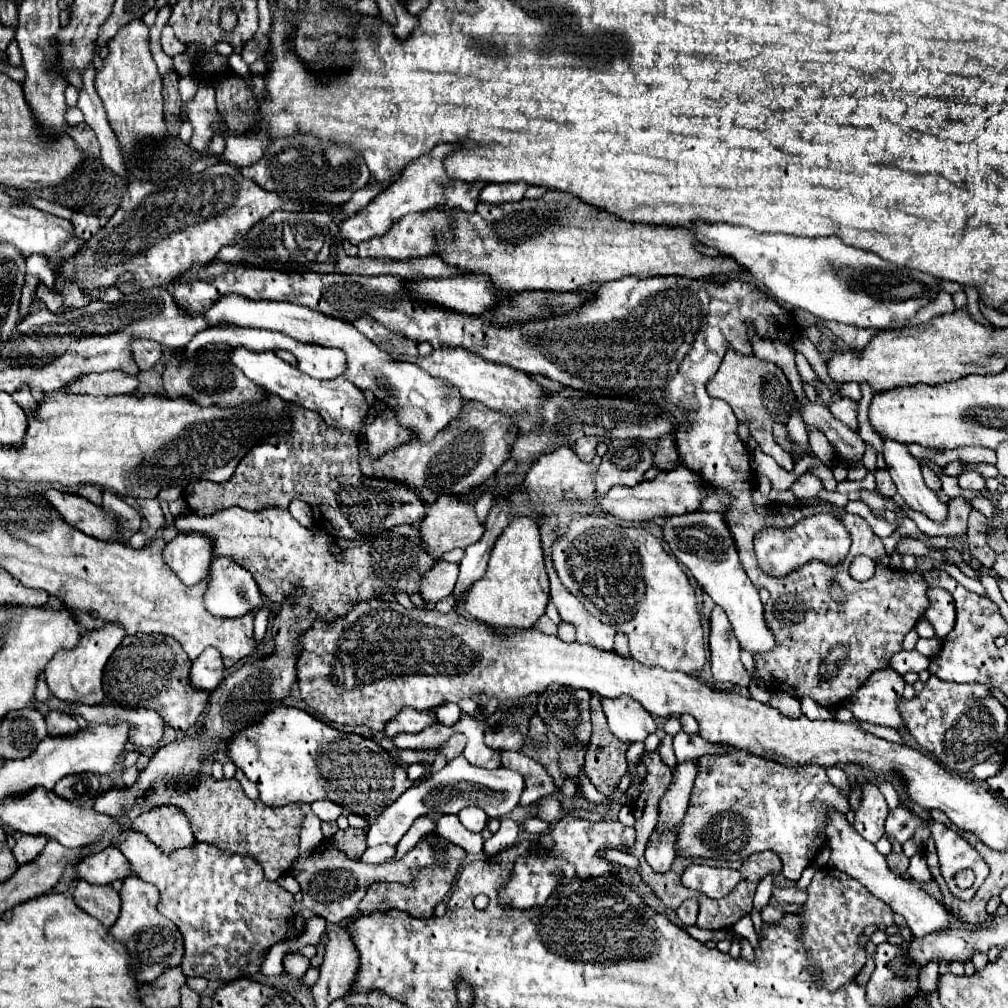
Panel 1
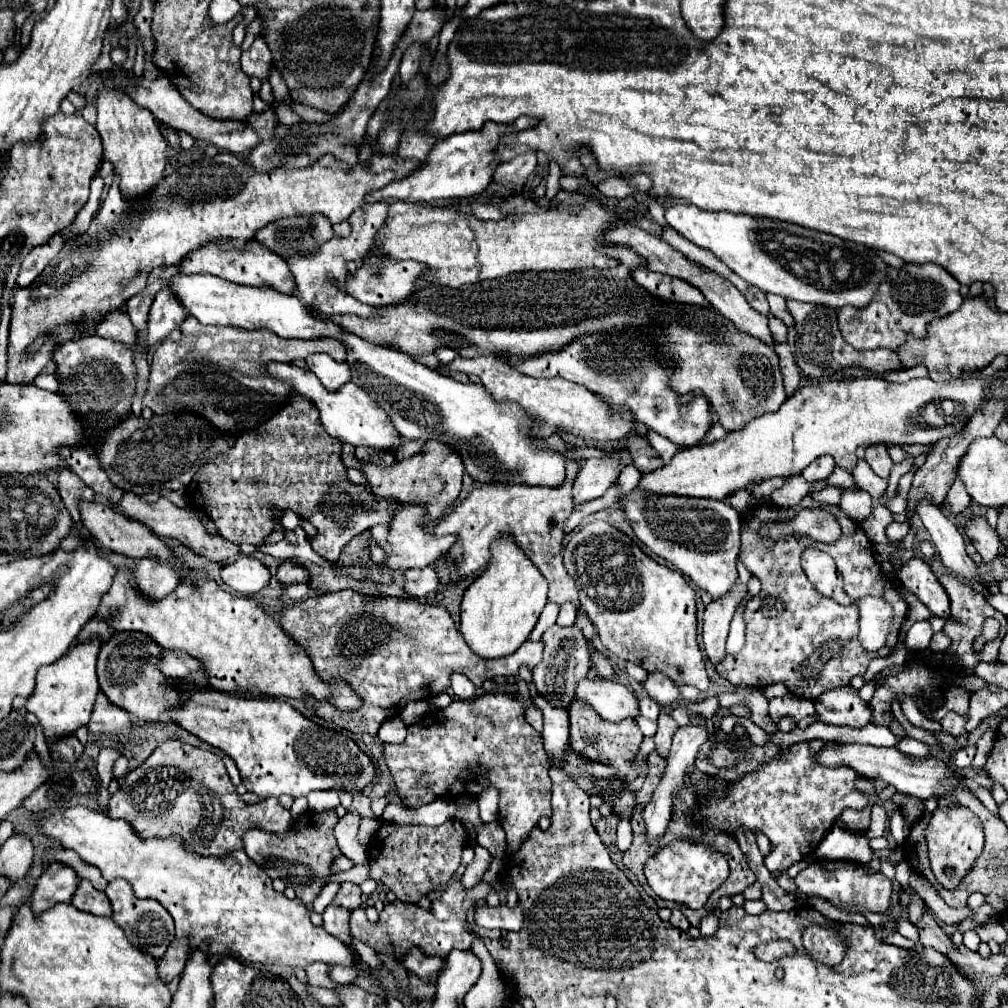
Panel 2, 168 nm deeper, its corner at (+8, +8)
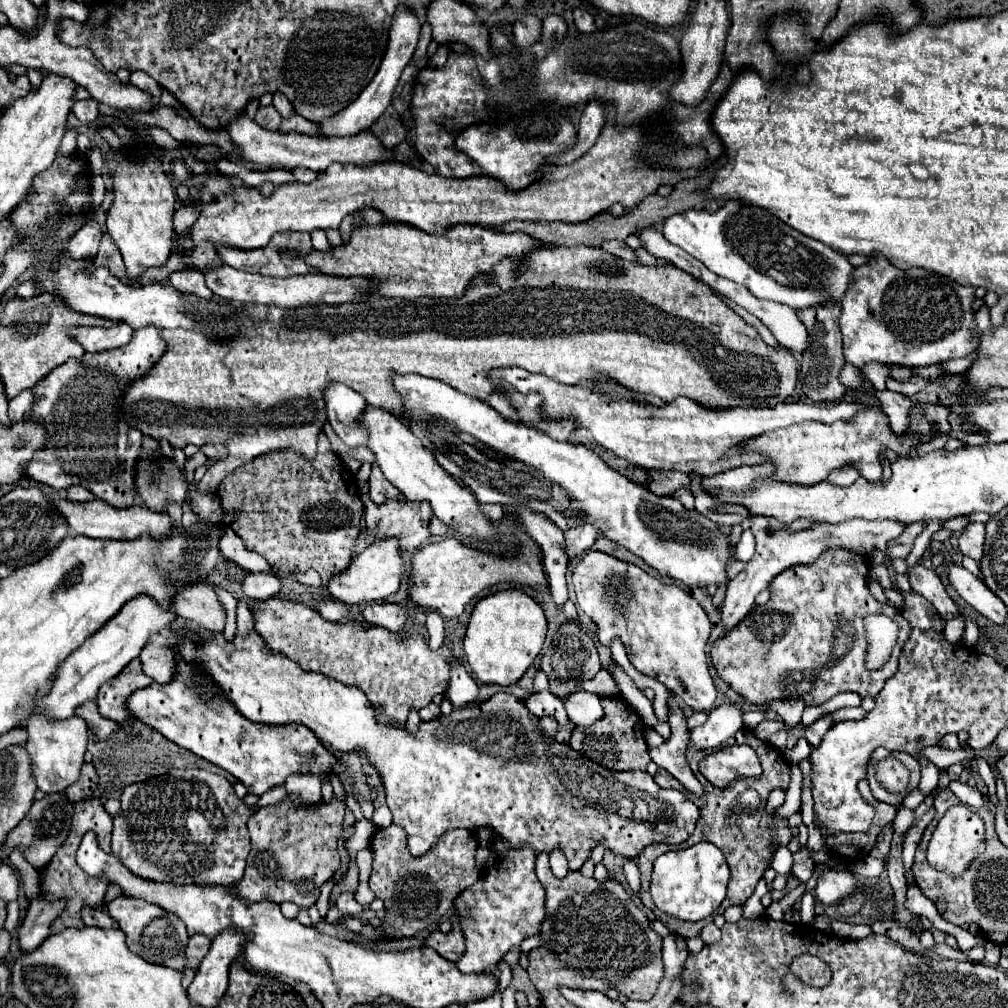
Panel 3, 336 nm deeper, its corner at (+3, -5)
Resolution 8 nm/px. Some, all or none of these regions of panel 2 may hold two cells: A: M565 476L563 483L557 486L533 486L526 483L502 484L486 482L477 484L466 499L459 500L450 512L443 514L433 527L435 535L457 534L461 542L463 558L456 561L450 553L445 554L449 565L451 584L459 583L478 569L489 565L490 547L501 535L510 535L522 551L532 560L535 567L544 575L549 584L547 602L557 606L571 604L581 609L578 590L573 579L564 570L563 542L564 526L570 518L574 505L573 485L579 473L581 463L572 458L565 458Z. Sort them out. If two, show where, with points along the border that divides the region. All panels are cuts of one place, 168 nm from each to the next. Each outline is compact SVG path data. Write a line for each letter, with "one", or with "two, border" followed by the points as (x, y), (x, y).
A: one

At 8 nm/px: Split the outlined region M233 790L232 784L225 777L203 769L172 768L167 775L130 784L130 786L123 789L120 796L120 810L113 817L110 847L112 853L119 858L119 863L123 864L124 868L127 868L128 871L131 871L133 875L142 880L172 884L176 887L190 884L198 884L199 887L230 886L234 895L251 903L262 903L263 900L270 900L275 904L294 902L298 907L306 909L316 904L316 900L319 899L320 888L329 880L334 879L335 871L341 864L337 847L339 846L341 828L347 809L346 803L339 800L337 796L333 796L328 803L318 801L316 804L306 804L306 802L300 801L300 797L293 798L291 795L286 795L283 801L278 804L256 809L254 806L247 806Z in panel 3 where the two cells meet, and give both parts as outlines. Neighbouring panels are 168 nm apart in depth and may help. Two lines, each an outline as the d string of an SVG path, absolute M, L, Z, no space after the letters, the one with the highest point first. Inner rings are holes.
M172 768L167 775L147 779L144 782L130 784L123 789L120 796L120 810L113 817L111 851L119 858L119 863L137 878L156 883L166 883L182 887L184 885L198 884L199 887L230 886L234 882L241 880L246 867L247 855L250 851L250 834L247 828L247 822L256 811L256 807L247 806L241 798L237 797L233 791L232 784L225 777L203 769L180 769Z
M286 795L282 802L271 806L256 809L251 819L247 822L250 834L250 851L246 859L246 867L241 880L230 885L232 893L239 899L251 903L262 903L270 900L275 904L282 902L294 902L300 908L306 908L316 904L319 899L320 888L334 879L335 871L341 864L339 850L339 838L347 806L333 796L328 803L318 801L316 804L306 804L300 801L300 797Z

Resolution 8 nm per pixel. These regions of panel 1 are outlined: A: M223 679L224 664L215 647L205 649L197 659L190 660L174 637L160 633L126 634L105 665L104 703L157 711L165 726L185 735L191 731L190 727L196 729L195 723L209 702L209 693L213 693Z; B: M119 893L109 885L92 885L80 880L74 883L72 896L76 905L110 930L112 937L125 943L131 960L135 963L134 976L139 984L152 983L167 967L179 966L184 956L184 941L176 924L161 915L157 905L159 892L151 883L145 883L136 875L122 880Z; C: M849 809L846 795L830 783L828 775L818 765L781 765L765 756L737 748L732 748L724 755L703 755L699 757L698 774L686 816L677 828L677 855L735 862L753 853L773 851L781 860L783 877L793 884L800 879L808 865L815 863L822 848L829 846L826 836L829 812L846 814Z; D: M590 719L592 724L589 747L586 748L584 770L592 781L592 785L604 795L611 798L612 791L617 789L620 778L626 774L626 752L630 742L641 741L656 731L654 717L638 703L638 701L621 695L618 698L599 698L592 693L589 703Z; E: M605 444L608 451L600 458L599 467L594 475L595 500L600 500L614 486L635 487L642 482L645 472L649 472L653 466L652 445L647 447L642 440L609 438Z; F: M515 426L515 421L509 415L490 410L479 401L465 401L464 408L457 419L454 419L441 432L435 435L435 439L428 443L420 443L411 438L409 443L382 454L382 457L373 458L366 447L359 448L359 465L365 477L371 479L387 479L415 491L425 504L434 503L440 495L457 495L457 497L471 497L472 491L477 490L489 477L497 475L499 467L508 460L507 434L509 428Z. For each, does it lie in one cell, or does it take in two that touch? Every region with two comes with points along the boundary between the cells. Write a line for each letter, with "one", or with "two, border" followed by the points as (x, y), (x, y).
A: two, border (191, 660), (188, 680), (196, 688), (209, 692)
B: two, border (119, 893), (120, 910), (110, 929)
C: one
D: two, border (599, 698), (598, 700), (609, 730), (617, 738), (629, 742)
E: one
F: one

